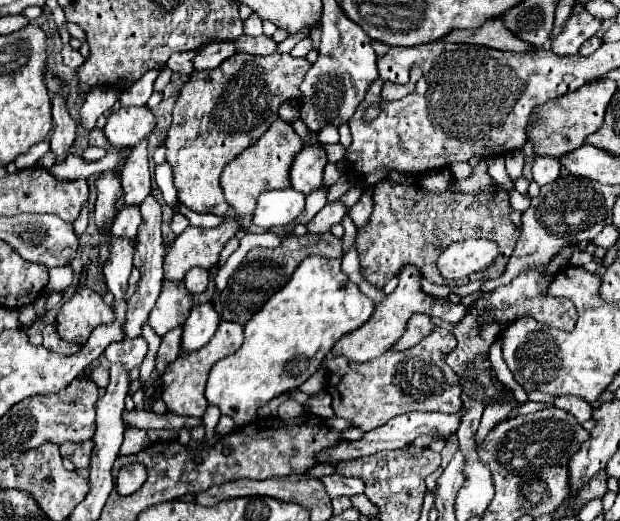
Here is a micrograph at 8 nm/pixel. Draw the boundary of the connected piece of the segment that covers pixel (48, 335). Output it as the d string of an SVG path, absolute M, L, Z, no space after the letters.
M45 326L43 328L43 346L57 352L57 354L65 354L65 356L71 356L71 354L79 352L77 344L69 344L69 342L65 342L57 336L55 326Z

